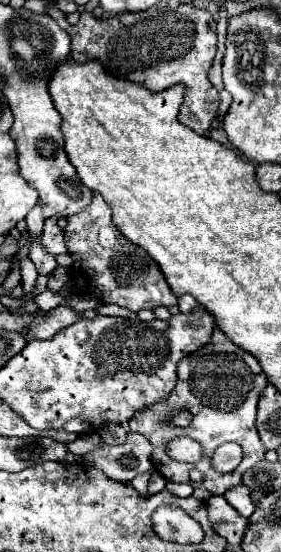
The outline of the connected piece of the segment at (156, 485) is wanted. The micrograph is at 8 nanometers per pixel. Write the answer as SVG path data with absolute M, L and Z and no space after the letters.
M152 472L148 484L148 495L152 496L158 494L158 492L162 492L164 490L164 484L166 484L164 476L160 476L160 472Z

